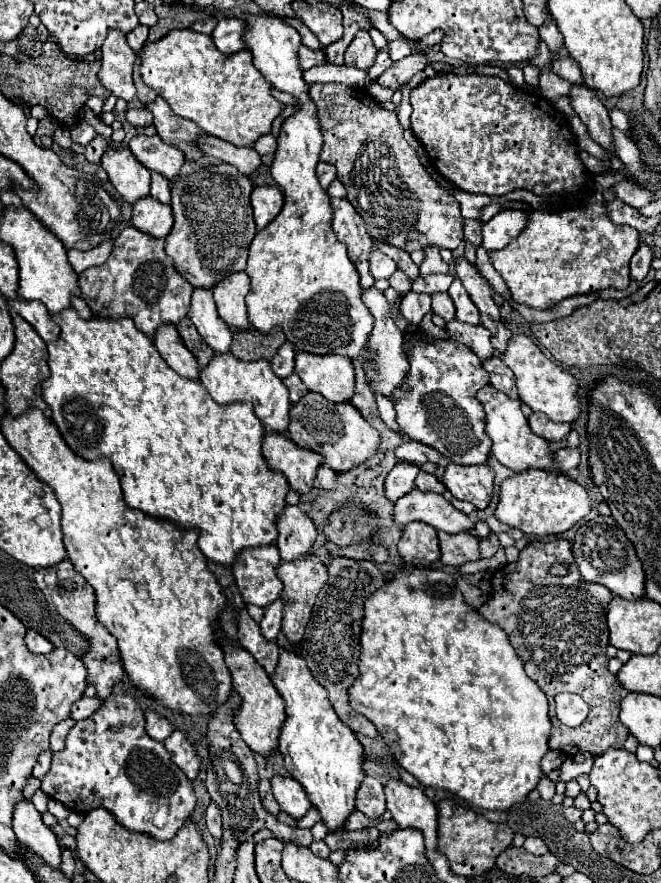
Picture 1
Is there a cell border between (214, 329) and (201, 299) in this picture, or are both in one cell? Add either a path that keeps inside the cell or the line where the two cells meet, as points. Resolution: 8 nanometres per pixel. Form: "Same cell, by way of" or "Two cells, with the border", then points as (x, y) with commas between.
Same cell, by way of (208, 310)

